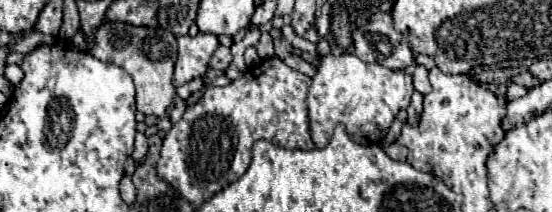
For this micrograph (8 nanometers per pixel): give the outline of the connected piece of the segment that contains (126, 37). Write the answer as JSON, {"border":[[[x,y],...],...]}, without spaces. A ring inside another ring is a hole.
{"border":[[[102,22],[96,28],[96,40],[90,42],[86,38],[88,44],[88,52],[102,60],[102,62],[112,62],[116,66],[120,66],[122,70],[126,70],[136,86],[136,106],[138,112],[146,114],[146,116],[164,116],[166,108],[172,104],[174,96],[176,96],[176,88],[172,84],[172,74],[174,74],[174,62],[176,62],[176,38],[172,32],[162,30],[162,28],[138,28],[138,26],[130,26],[130,24],[122,24],[122,22]]]}

